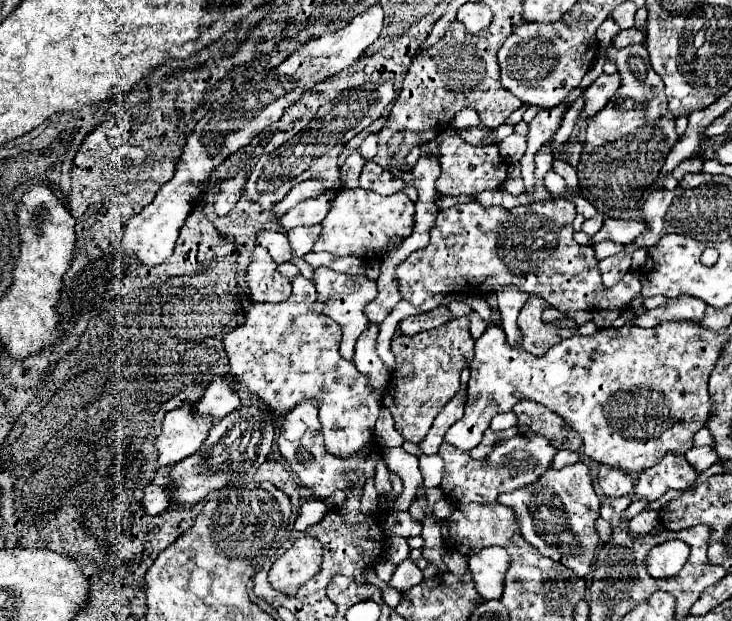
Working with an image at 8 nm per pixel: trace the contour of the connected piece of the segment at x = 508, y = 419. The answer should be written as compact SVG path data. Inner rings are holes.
M512 411L500 413L500 415L496 415L496 417L492 419L492 429L494 429L494 431L502 431L502 429L508 429L508 427L512 427L512 425L516 425L516 415L514 415Z

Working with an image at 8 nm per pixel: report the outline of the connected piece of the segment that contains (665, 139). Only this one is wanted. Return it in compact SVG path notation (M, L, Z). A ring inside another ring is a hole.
M644 43L624 49L610 45L606 59L616 63L622 83L608 105L588 119L580 165L576 169L580 179L578 189L606 219L638 219L638 205L642 205L676 143L674 117L666 105L664 83L650 67Z

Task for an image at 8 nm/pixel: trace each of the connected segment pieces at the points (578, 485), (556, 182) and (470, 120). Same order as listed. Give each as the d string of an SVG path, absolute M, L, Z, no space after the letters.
M576 463L560 471L548 469L540 481L500 495L498 503L514 509L522 537L544 557L560 561L578 577L586 577L590 573L594 551L600 545L596 531L596 519L600 517L600 499L594 493L592 479L584 463Z
M552 171L546 173L542 185L546 187L548 193L552 193L552 197L560 197L560 195L564 195L564 191L566 191L566 183L564 183L564 179L562 179L560 175L552 173Z
M462 109L460 113L456 113L456 117L454 117L452 125L454 125L454 127L458 127L458 129L476 127L476 125L480 125L480 117L478 117L478 113L476 113L476 111L472 111L472 109Z

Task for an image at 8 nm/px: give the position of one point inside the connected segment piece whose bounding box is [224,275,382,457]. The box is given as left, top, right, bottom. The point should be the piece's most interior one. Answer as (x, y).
(284, 354)

